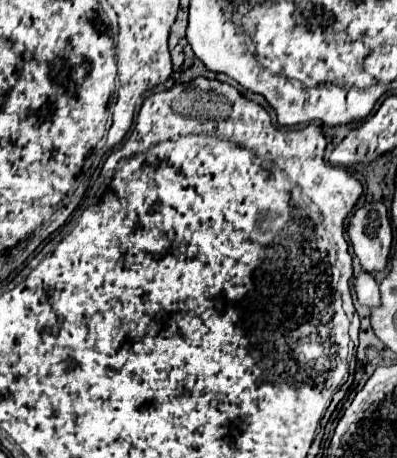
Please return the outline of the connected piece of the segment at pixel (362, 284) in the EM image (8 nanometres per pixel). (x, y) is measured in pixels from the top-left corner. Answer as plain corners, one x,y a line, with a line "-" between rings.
367,271
357,273
353,277
353,291
365,307
377,307
379,305
379,285
377,285
373,273
367,273

